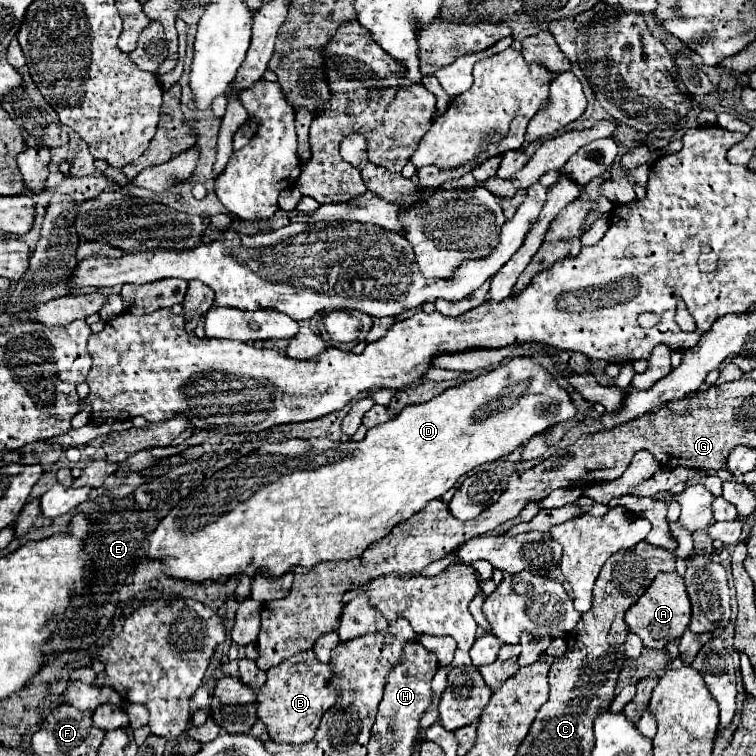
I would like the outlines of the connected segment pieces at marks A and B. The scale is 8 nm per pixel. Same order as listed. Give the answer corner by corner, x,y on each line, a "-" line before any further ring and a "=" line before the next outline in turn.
676,572
658,574
650,588
640,596
640,600
626,612
626,624
630,632
638,634
646,648
662,650
668,642
680,638
690,624
690,598
686,594
686,584
=
312,650
298,652
286,662
270,668
268,682
256,690
258,698
258,718
266,724
268,734
274,742
302,744
310,742
316,734
322,714
336,702
336,690
332,688
330,664
316,660

